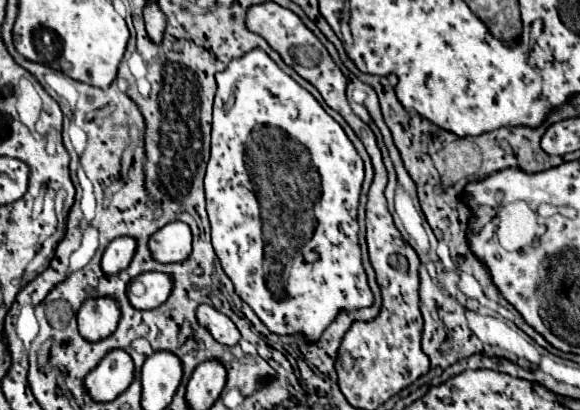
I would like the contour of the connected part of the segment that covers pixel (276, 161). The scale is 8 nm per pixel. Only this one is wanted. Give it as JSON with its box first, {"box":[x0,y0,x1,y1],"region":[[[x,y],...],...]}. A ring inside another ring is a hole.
{"box":[205,48,373,344],"region":[[[255,48],[247,52],[245,56],[231,60],[229,66],[215,74],[217,80],[217,92],[213,100],[213,122],[211,122],[211,156],[207,162],[205,172],[205,206],[207,216],[211,222],[211,244],[217,254],[217,260],[223,268],[223,272],[231,278],[235,286],[235,294],[251,306],[251,310],[259,316],[259,320],[269,328],[269,332],[285,336],[301,336],[307,344],[313,344],[321,338],[325,328],[337,318],[339,312],[351,312],[357,308],[367,308],[373,304],[373,292],[367,284],[367,275],[361,264],[361,248],[357,240],[357,204],[359,204],[359,192],[363,184],[363,162],[343,132],[343,128],[321,108],[321,104],[303,88],[299,86],[289,74],[285,74],[261,48]],[[265,224],[271,224],[271,230],[267,230]]]}

